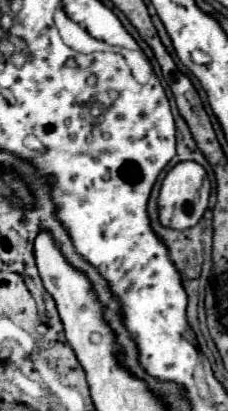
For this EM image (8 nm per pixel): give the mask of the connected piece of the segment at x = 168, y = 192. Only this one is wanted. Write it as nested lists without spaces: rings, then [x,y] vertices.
[[[180,162],[176,164],[164,178],[160,196],[158,196],[158,218],[160,224],[172,230],[188,230],[198,224],[204,210],[208,208],[210,182],[206,178],[206,170],[196,162]]]

